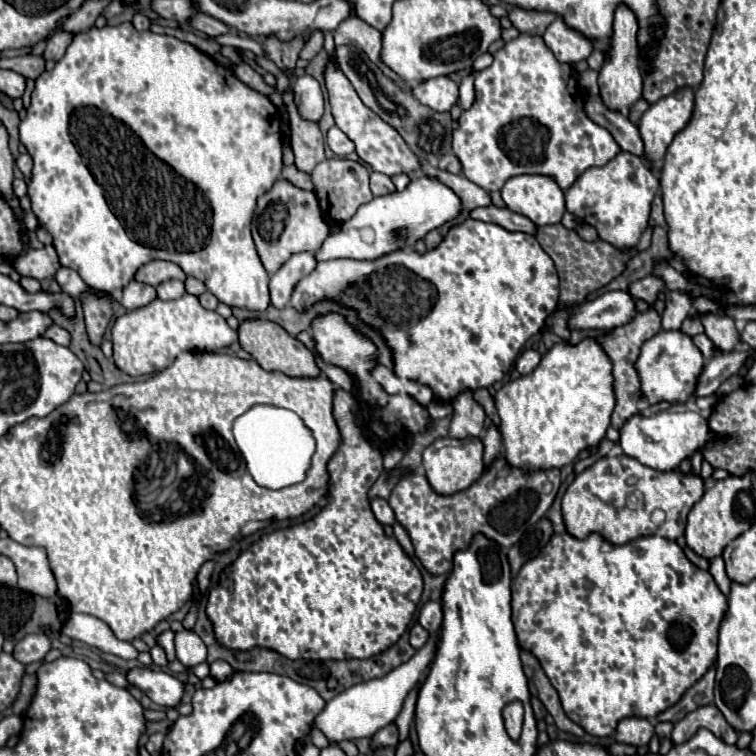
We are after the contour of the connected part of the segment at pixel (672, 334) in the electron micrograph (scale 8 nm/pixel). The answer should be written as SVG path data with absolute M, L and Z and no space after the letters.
M659 331L647 343L643 343L639 359L635 361L635 371L639 371L641 395L649 405L667 401L671 405L685 405L695 399L697 379L705 367L705 357L699 347L683 331Z

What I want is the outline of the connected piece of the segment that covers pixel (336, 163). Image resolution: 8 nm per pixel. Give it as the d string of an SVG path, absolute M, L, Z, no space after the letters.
M339 157L323 159L311 171L311 181L315 187L315 197L317 197L319 209L321 209L323 217L327 219L327 223L331 223L331 225L343 225L347 219L351 219L351 215L355 215L355 211L363 203L369 203L373 199L373 193L369 189L369 169L359 161L339 159Z

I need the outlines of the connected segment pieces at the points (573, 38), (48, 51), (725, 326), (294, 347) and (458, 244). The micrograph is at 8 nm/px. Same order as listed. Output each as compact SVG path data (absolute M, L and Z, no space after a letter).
M557 17L543 35L545 45L551 49L555 59L567 65L575 65L583 59L587 59L593 51L593 41L585 39L581 33L573 31L563 23L561 17Z
M57 31L53 33L49 39L47 39L47 47L43 51L43 57L45 59L51 59L51 61L59 61L63 55L65 55L65 49L67 45L71 43L71 33L65 33L65 31Z
M707 313L707 315L701 315L701 321L705 327L705 335L717 345L717 349L729 353L737 347L737 343L741 343L741 335L731 317L727 315L719 317L719 315Z
M245 319L237 327L241 347L251 353L251 357L265 369L265 371L283 371L289 377L317 377L321 375L319 367L315 365L313 353L293 335L289 335L281 325L267 321L267 319Z
M465 219L461 225L451 227L435 249L427 249L425 253L417 253L417 251L411 249L411 251L393 251L391 255L383 255L383 257L373 259L373 261L333 259L333 261L317 263L317 267L297 283L297 287L293 291L293 297L291 297L291 307L297 309L297 311L307 311L317 301L333 301L333 303L337 303L345 309L353 309L357 313L359 321L373 327L385 339L385 345L391 349L391 355L393 355L393 373L397 377L413 379L417 383L429 385L437 403L451 403L465 389L491 387L495 381L501 381L505 377L511 363L521 353L521 347L525 345L525 341L529 337L533 337L543 327L547 315L555 309L555 305L559 301L559 277L557 277L555 265L551 263L551 257L539 247L539 243L533 235L527 235L527 233L521 233L521 231L507 231L507 229L503 229L495 223Z

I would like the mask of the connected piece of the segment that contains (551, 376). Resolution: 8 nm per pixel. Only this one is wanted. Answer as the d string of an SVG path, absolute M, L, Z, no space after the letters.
M587 337L579 345L559 343L549 349L539 367L525 377L519 377L503 385L495 395L495 407L501 419L501 435L505 447L505 459L511 467L523 467L523 471L555 469L573 463L581 451L595 447L611 423L611 413L615 407L611 361L595 339Z

